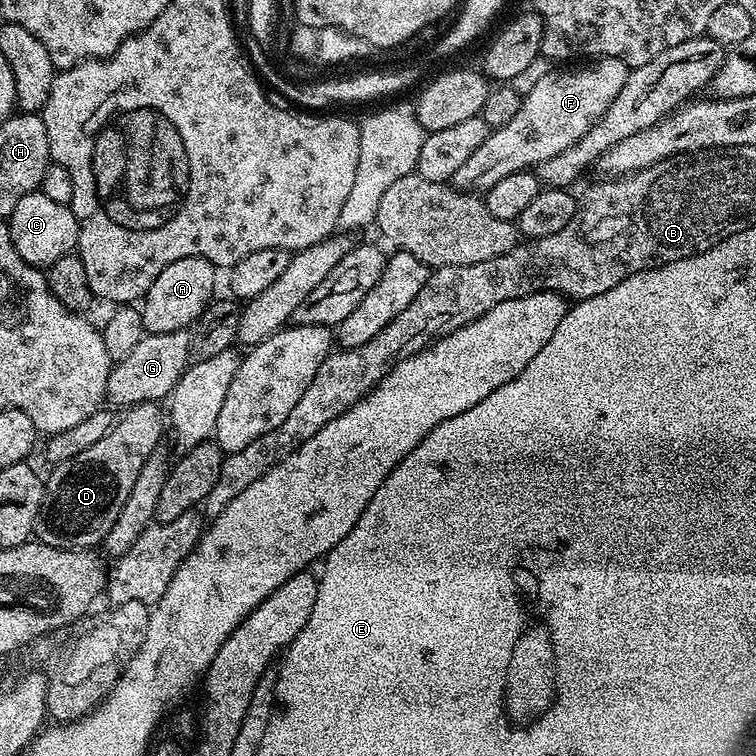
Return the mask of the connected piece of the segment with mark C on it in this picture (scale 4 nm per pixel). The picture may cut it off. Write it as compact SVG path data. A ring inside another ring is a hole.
M38 190L18 198L18 206L14 206L6 223L18 254L25 263L39 270L47 269L64 255L71 253L80 239L80 227L71 207L51 201Z

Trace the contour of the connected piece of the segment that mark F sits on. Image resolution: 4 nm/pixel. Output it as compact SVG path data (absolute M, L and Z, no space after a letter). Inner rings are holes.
M609 56L597 59L593 64L596 64L593 68L580 68L577 72L560 72L557 76L549 74L542 77L529 93L522 96L518 114L514 114L506 126L489 131L486 142L482 142L482 146L478 146L478 150L474 150L474 154L470 154L470 158L458 166L451 183L457 189L483 194L490 186L494 186L494 182L506 178L506 174L535 169L542 161L554 158L554 154L566 150L571 144L577 144L588 133L590 126L600 119L610 102L618 98L618 90L622 90L630 71L628 65Z

